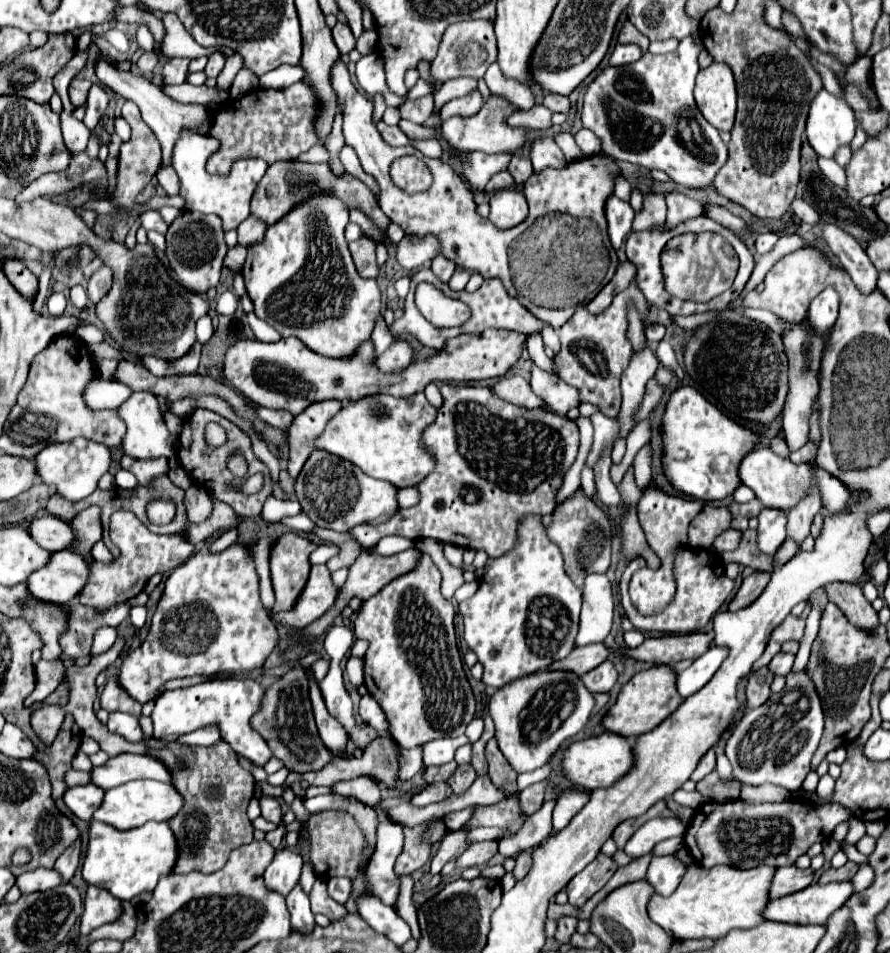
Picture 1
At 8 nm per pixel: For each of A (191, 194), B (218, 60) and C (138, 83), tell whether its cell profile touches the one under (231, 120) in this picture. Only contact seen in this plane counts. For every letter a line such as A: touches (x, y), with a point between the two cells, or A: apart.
A: touches (232, 164)
B: apart
C: touches (210, 118)

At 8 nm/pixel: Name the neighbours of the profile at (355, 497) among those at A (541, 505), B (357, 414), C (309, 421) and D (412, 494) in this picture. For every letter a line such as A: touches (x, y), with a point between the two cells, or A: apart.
A: touches (374, 524)
B: touches (357, 466)
C: touches (304, 463)
D: touches (397, 499)

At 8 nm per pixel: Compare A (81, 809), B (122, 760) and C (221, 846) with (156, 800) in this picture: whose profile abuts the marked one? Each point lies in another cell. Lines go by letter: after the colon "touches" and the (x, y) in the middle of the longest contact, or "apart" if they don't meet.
A: touches (99, 805)
B: touches (139, 779)
C: touches (183, 801)

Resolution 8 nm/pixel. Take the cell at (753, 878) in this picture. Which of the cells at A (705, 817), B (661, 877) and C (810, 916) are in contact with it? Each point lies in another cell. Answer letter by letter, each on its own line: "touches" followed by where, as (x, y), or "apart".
A: touches (734, 866)
B: touches (675, 889)
C: touches (764, 909)

